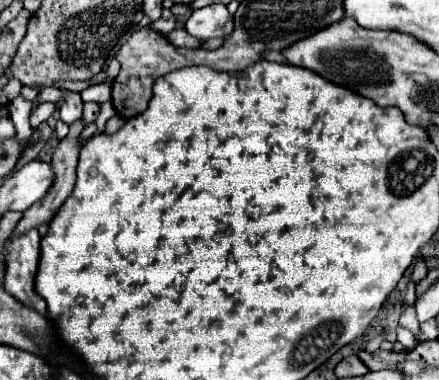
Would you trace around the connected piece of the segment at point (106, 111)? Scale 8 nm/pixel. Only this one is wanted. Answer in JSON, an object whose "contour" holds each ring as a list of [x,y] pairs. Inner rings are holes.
{"contour":[[[111,101],[101,104],[101,114],[99,114],[99,118],[95,120],[95,124],[97,124],[97,132],[104,133],[105,122],[107,122],[113,114],[115,114],[115,108],[113,108]]]}

